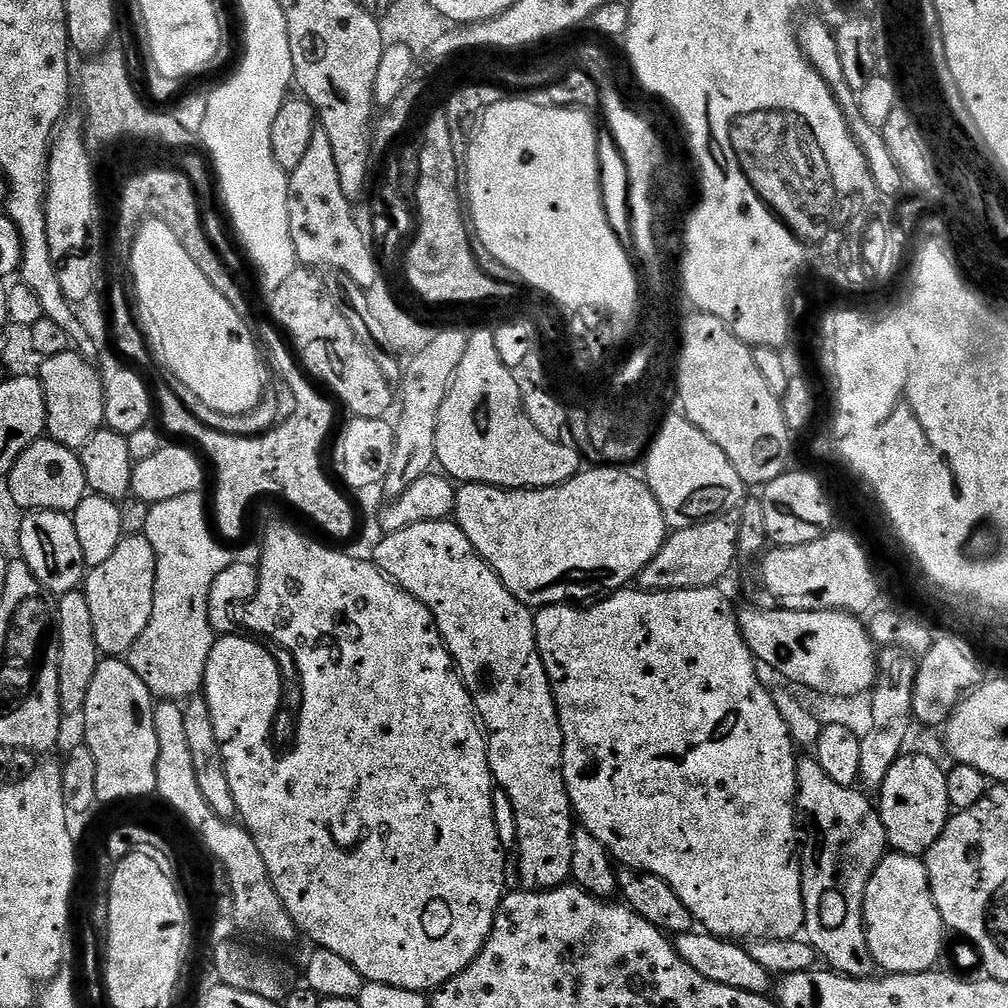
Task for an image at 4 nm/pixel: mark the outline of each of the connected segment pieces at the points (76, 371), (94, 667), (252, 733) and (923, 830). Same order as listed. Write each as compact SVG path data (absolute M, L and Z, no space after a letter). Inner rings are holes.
M75 350L62 354L45 356L39 361L38 379L46 394L48 411L47 435L62 446L79 450L94 438L94 434L105 427L104 423L104 381L105 377L93 361Z
M83 591L65 592L55 601L56 633L58 634L58 698L61 713L83 713L86 694L90 694L90 682L98 670L102 653L94 642L94 617L86 602Z
M272 524L264 532L264 549L260 552L260 560L258 559L258 571L260 573L258 590L255 598L248 601L246 605L248 613L245 614L244 620L248 623L249 630L257 632L260 636L272 636L276 632L276 645L273 646L271 652L270 649L263 648L256 640L247 640L244 636L236 636L237 634L221 635L210 650L202 689L204 701L210 708L210 722L214 724L214 738L218 738L222 750L222 762L226 766L226 782L230 782L230 794L234 794L234 806L238 813L239 823L247 828L248 833L254 838L254 842L258 846L258 854L262 854L262 862L266 862L270 882L274 886L278 898L282 898L282 906L290 914L292 921L296 923L297 933L304 935L305 932L313 940L313 945L316 948L334 950L334 954L346 958L346 962L350 962L350 966L354 966L354 970L358 970L358 974L362 974L364 981L369 984L385 984L411 992L431 994L446 982L450 982L450 978L462 974L462 970L466 970L466 966L470 966L470 962L474 962L474 958L478 958L478 954L494 926L498 906L504 901L506 895L506 887L504 888L504 883L508 880L508 864L504 861L506 850L500 845L502 833L494 826L494 806L492 805L494 781L488 761L488 741L478 719L474 697L464 685L452 655L449 654L448 648L444 644L444 639L440 637L440 631L436 625L436 619L432 617L432 612L425 604L418 602L418 598L414 598L406 590L402 590L390 577L384 575L375 563L368 561L367 564L366 561L355 560L354 557L347 556L344 552L335 552L334 549L327 548L326 545L319 544L316 540L308 541L302 533L295 532L288 524ZM291 664L293 670L296 671L296 684L300 687L300 709L296 712L296 733L293 734L292 740L280 745L272 741L272 731L276 728L276 719L284 712L284 696L288 696L292 692Z
M916 752L913 756L901 754L890 766L886 782L878 790L878 809L882 826L886 830L888 847L892 852L907 856L923 857L938 842L942 830L948 825L948 817L953 811L950 794L946 794L947 771L932 756Z

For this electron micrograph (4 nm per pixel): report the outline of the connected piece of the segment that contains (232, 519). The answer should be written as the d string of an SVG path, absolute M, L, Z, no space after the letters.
M283 339L280 340L273 342L272 349L266 352L266 356L267 359L268 356L272 359L272 364L276 367L275 375L289 384L297 405L290 418L277 423L269 432L263 432L261 436L218 434L218 430L210 430L210 426L202 426L202 422L198 422L198 418L194 418L194 414L190 414L190 410L186 410L186 406L182 406L182 402L178 402L178 397L166 386L160 386L154 392L158 420L160 416L164 423L163 431L168 431L172 438L191 442L206 460L208 455L207 463L210 468L212 463L212 468L216 471L214 528L225 541L235 538L236 531L244 524L248 503L259 496L281 496L302 515L309 516L326 535L333 536L336 540L348 540L356 532L356 512L352 509L351 502L328 481L328 476L320 465L320 451L332 432L333 401L305 375L293 349Z

